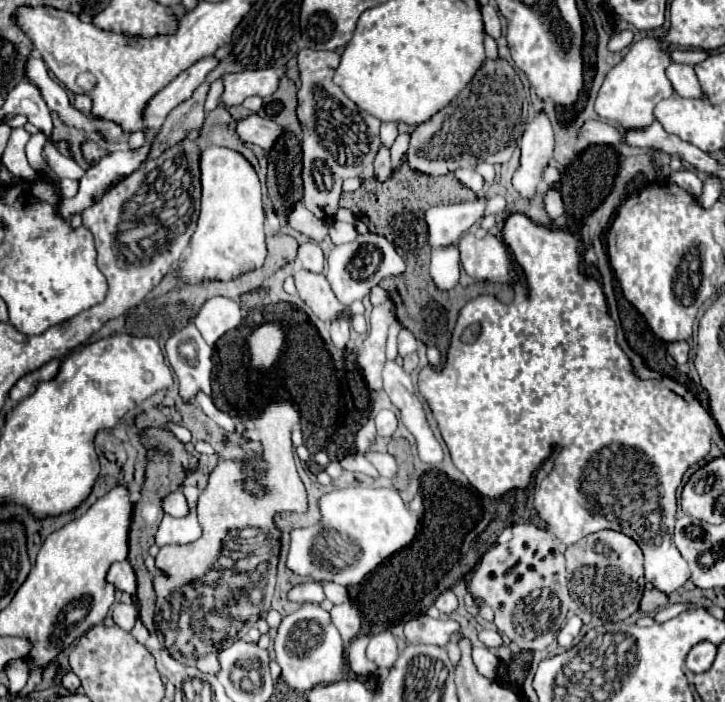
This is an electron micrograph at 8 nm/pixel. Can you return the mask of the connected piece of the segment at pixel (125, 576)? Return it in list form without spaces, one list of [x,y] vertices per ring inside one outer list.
[[[122,561],[122,563],[114,563],[110,567],[110,573],[108,573],[108,581],[114,583],[116,589],[128,593],[128,595],[136,595],[136,589],[138,589],[138,583],[136,583],[136,573],[134,573],[134,567],[130,561]]]

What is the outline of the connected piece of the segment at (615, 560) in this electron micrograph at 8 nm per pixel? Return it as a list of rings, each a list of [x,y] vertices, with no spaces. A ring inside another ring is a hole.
[[[598,531],[566,549],[566,567],[572,599],[604,623],[620,623],[638,611],[644,593],[642,551],[634,539],[620,531]]]

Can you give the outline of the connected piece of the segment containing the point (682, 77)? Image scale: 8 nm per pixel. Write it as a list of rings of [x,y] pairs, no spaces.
[[[672,63],[670,69],[666,71],[666,75],[670,77],[676,93],[680,97],[688,97],[688,99],[704,99],[704,93],[700,87],[695,71],[690,65],[680,65],[680,63]]]

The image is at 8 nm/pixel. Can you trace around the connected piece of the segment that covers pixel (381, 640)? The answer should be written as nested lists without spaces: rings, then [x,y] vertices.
[[[390,631],[372,635],[366,653],[368,653],[368,659],[372,659],[378,667],[392,667],[398,657],[398,647],[396,647],[394,635]]]

